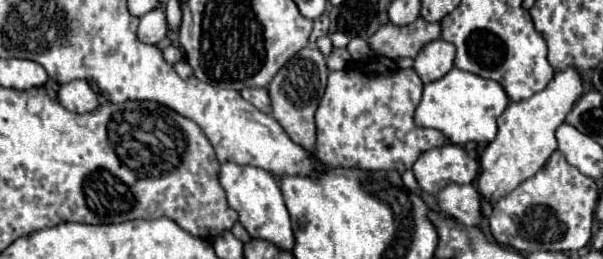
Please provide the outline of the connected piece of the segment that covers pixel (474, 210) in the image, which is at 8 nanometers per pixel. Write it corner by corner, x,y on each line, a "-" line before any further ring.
449,184
439,192
437,200
443,214
459,220
465,226
479,226
481,198
473,184

